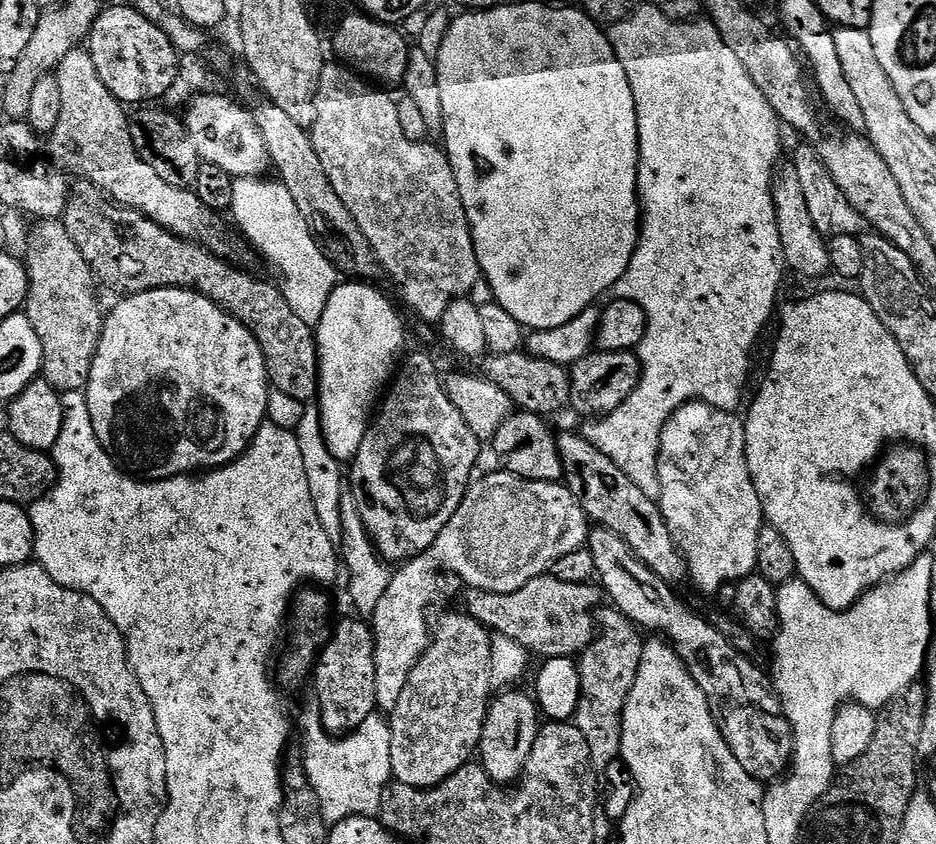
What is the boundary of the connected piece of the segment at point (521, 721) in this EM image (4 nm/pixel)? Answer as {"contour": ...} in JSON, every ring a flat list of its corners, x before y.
{"contour":[[504,692,498,696,488,706,488,717,484,720,484,729,480,735,478,760,494,783,509,786,512,783,515,785,523,777,528,756,534,750,536,737,542,731,542,724,539,724,542,716,529,693,527,696,524,692]]}

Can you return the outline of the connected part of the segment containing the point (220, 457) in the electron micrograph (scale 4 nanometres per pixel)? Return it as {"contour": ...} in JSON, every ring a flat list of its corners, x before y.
{"contour":[[152,288,148,292,129,295,125,300,128,300,125,304,120,304,112,313,107,313,86,385,90,422,101,446,108,451,113,460,128,460,133,473,157,472,155,475,160,478,215,470,243,456,261,424,265,423,267,416,264,415,268,412,268,392,270,393,268,365,264,362,264,352,254,333,241,320,236,320,214,302,210,302,210,298,197,292,189,292,186,288]]}

